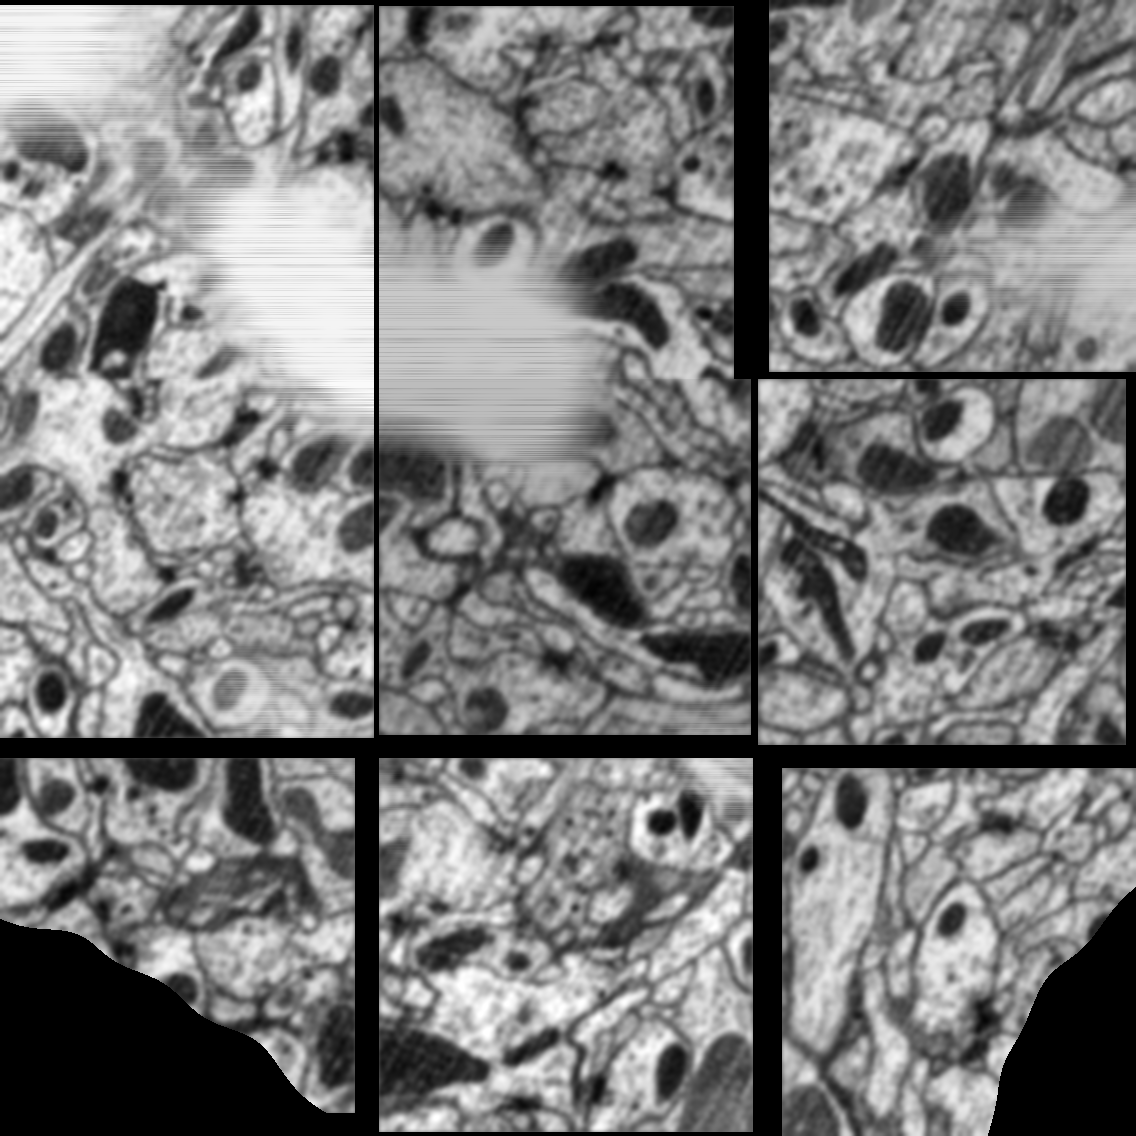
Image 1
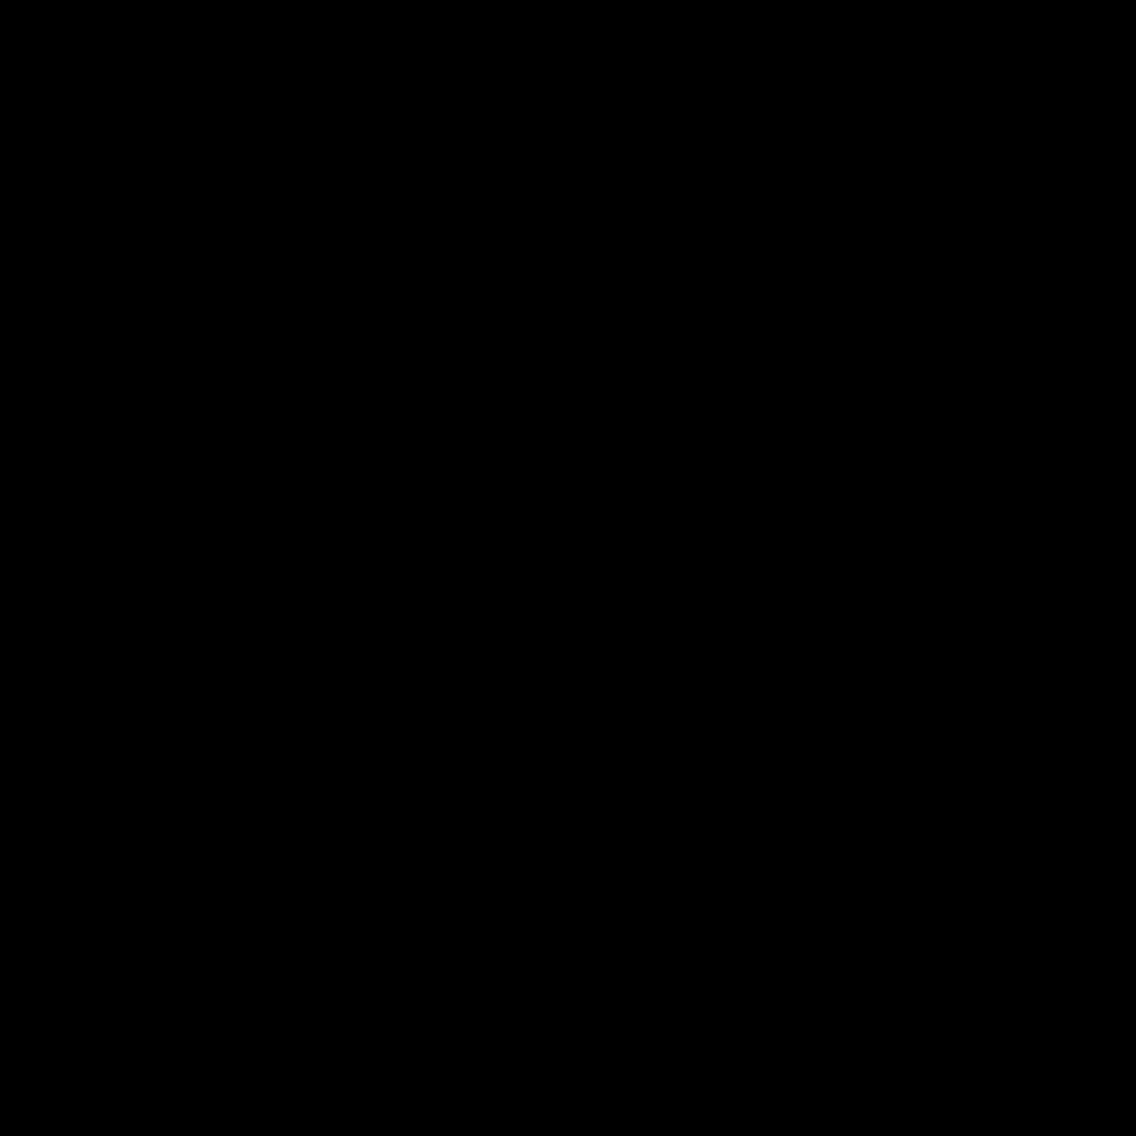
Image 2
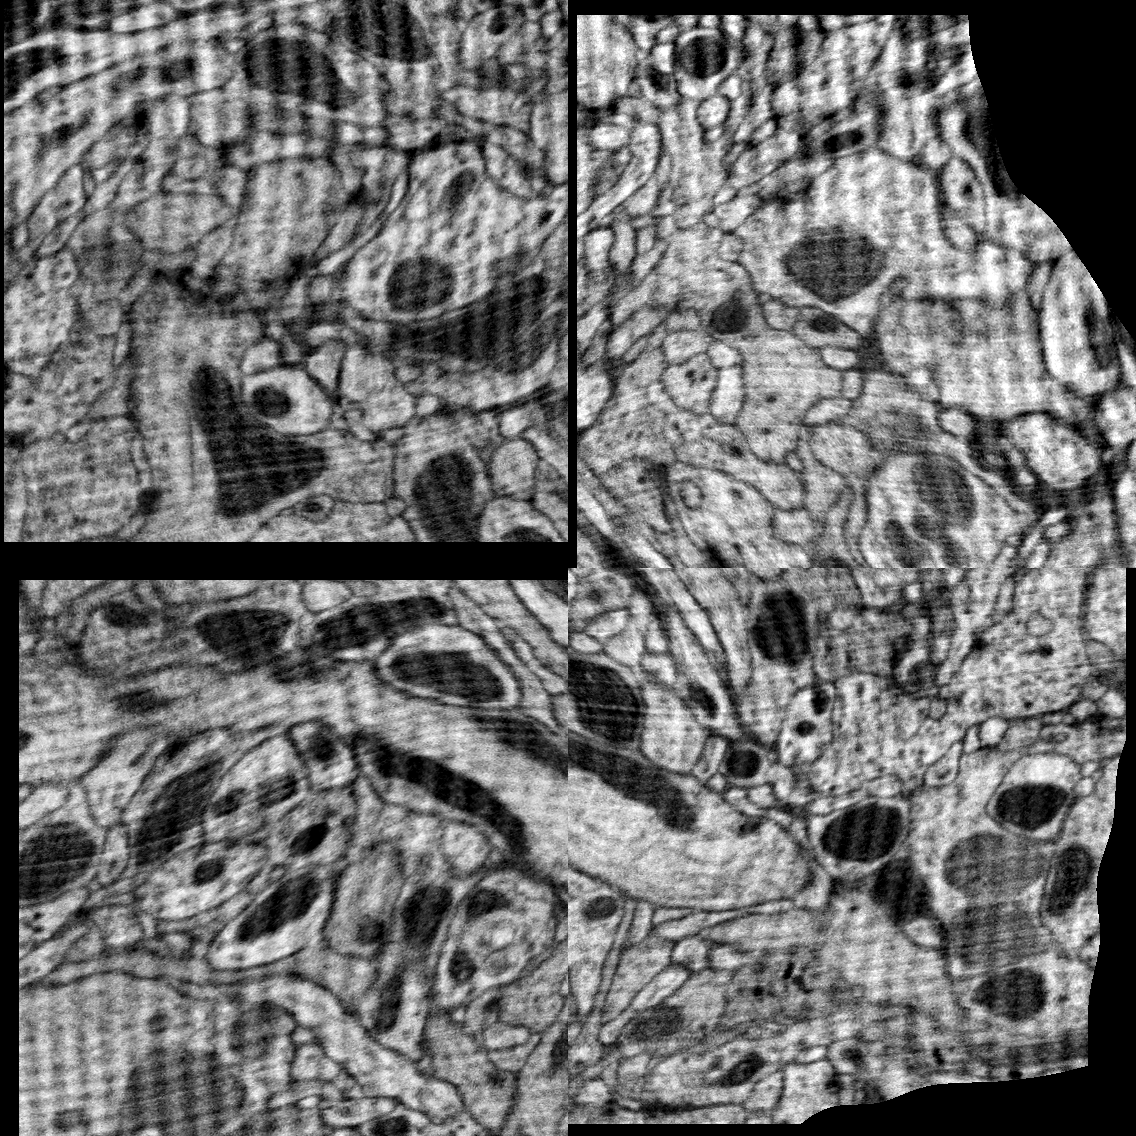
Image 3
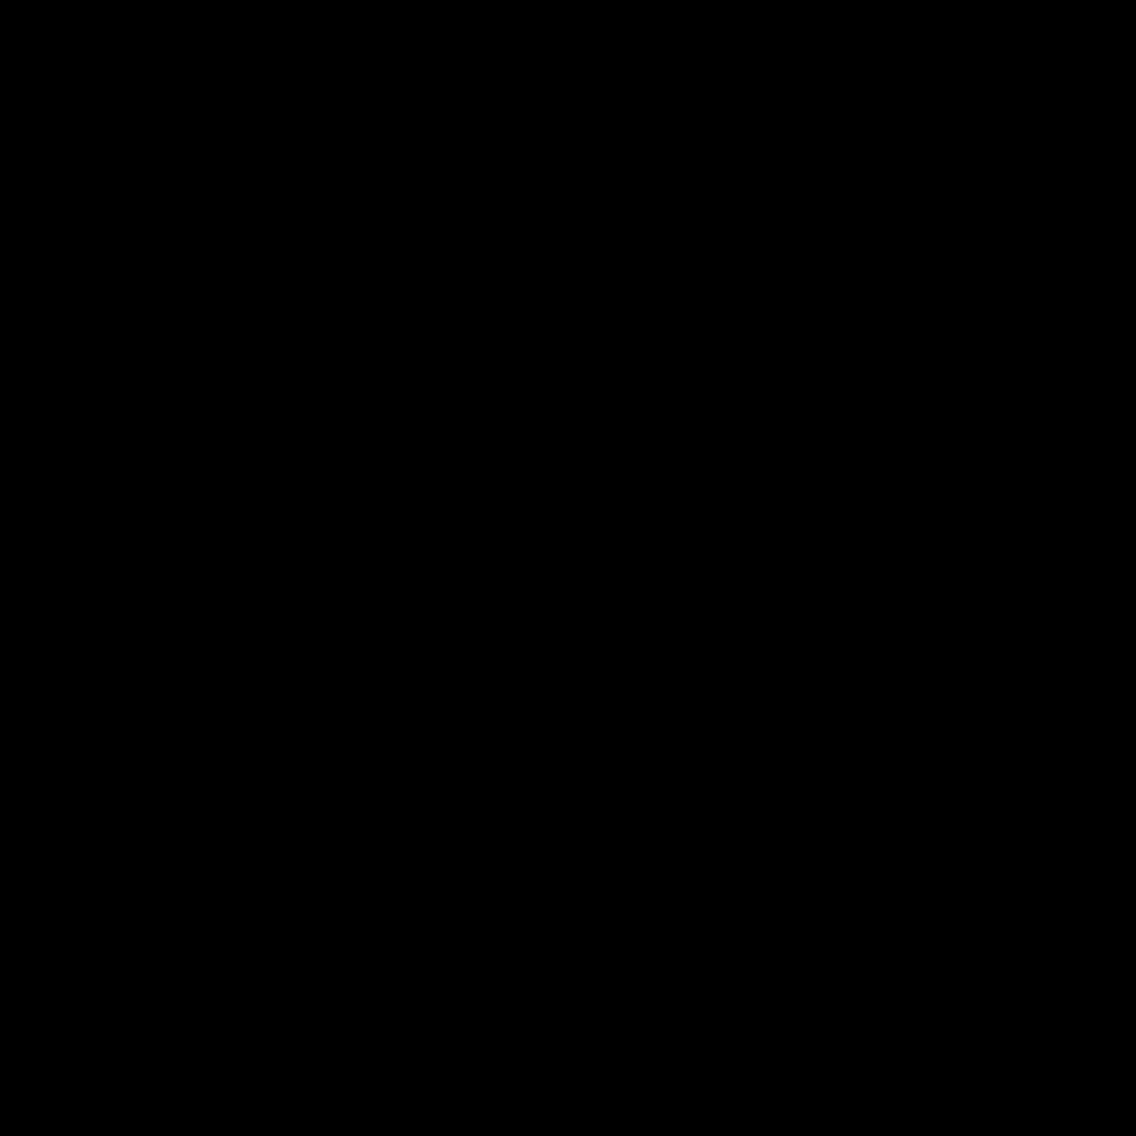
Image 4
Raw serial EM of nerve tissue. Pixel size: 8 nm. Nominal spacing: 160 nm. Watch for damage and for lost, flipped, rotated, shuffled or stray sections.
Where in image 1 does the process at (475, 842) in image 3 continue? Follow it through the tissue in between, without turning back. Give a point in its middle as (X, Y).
(843, 497)

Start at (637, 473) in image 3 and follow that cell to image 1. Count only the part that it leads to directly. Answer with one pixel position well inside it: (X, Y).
(497, 586)

